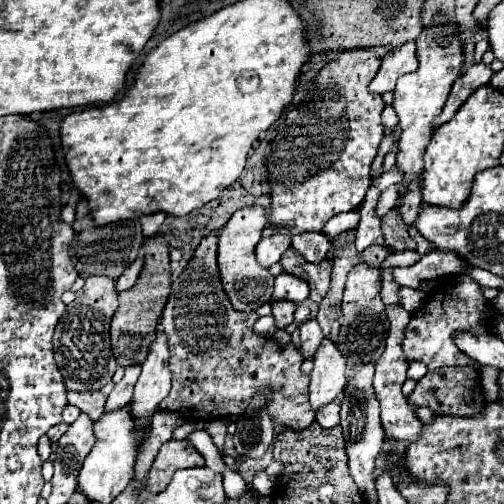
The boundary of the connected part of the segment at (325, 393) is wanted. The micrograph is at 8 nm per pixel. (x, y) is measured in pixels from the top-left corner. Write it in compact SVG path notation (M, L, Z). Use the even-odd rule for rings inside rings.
M324 337L316 355L314 369L310 373L310 405L314 411L332 403L346 385L346 359L334 347L334 343Z

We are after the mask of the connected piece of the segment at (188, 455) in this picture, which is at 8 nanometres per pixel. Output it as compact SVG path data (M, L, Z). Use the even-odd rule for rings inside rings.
M166 441L144 477L144 491L148 495L156 495L166 489L174 471L186 467L204 467L202 455L186 441Z

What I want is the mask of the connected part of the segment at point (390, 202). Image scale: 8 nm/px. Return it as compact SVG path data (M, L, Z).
M392 185L392 187L388 187L382 195L380 195L380 199L378 199L378 205L376 205L376 215L378 217L384 217L392 207L394 207L394 203L396 203L396 197L398 197L398 189Z

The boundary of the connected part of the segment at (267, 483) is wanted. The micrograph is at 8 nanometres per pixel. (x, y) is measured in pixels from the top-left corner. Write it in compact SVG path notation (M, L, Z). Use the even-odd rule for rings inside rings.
M258 471L256 477L254 477L254 481L252 481L252 487L254 487L260 495L270 495L274 483L268 479L268 475L266 475L264 471Z

